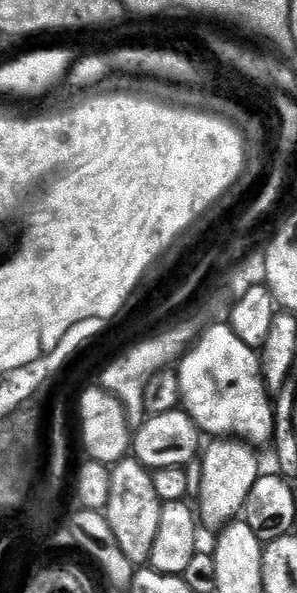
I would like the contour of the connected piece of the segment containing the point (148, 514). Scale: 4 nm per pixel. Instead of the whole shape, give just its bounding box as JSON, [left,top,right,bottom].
[104,456,163,568]

